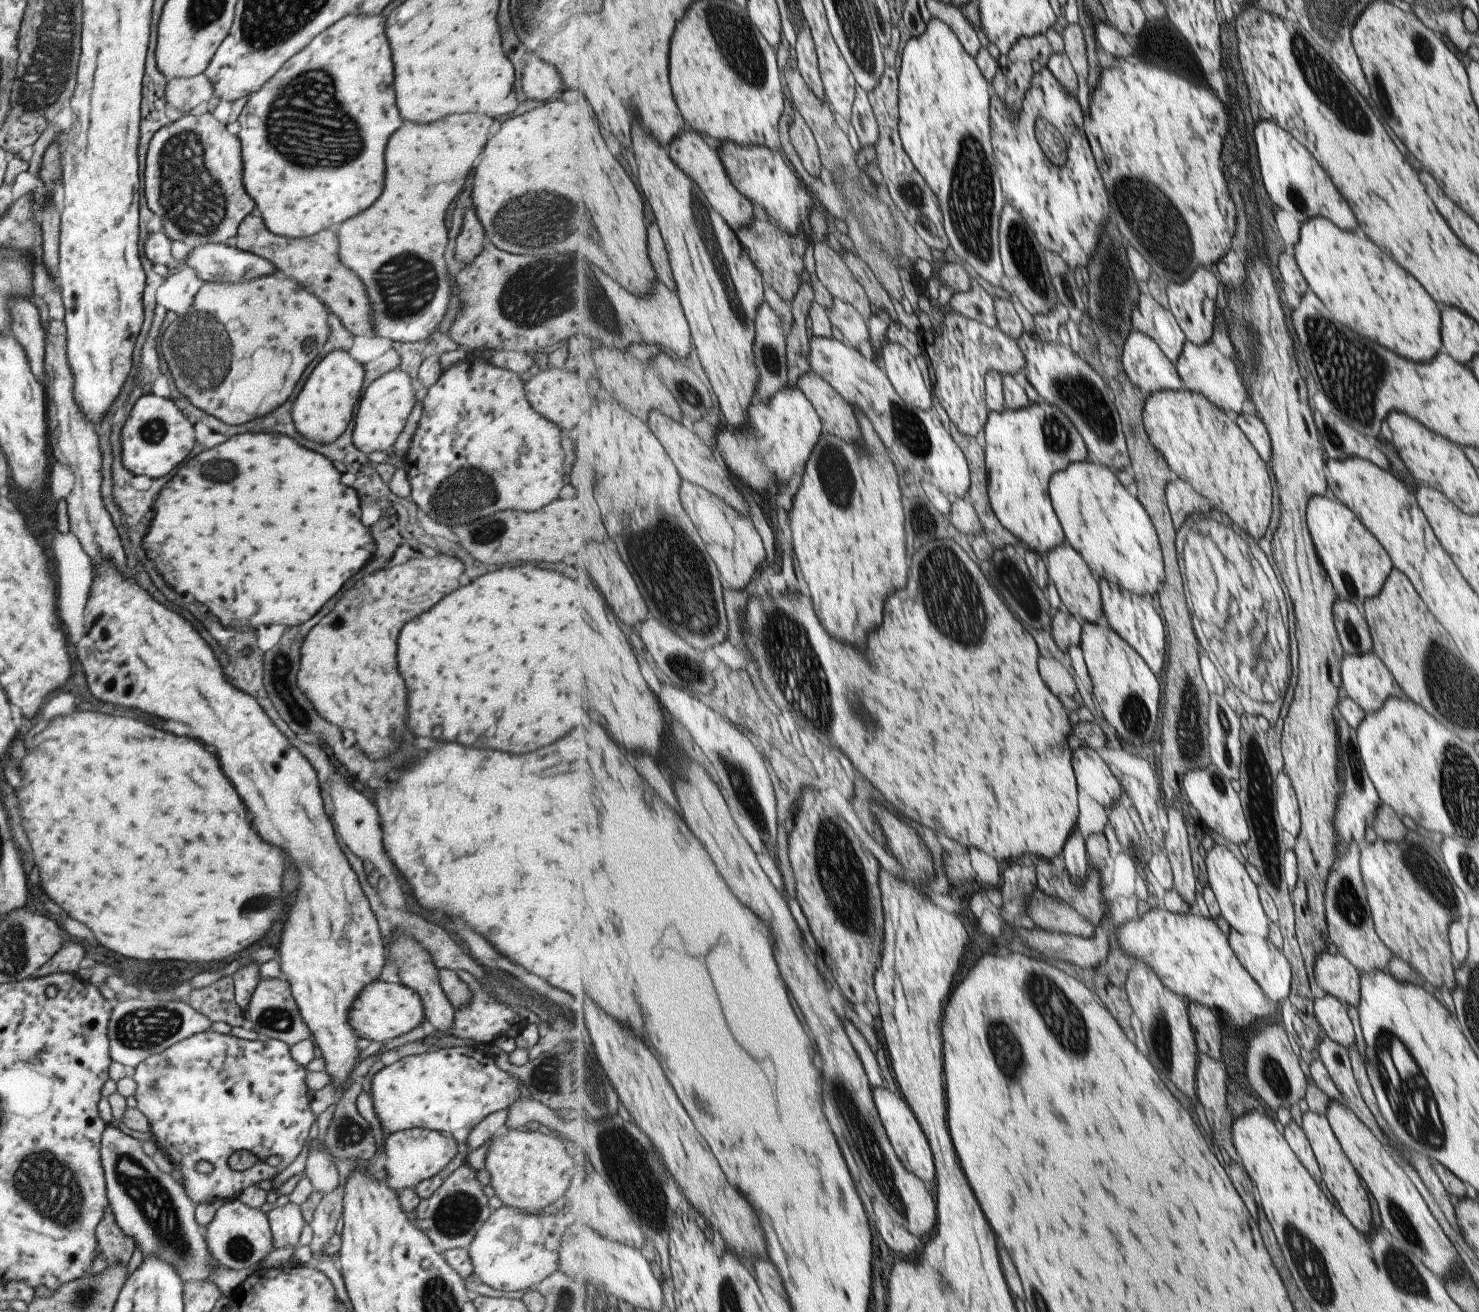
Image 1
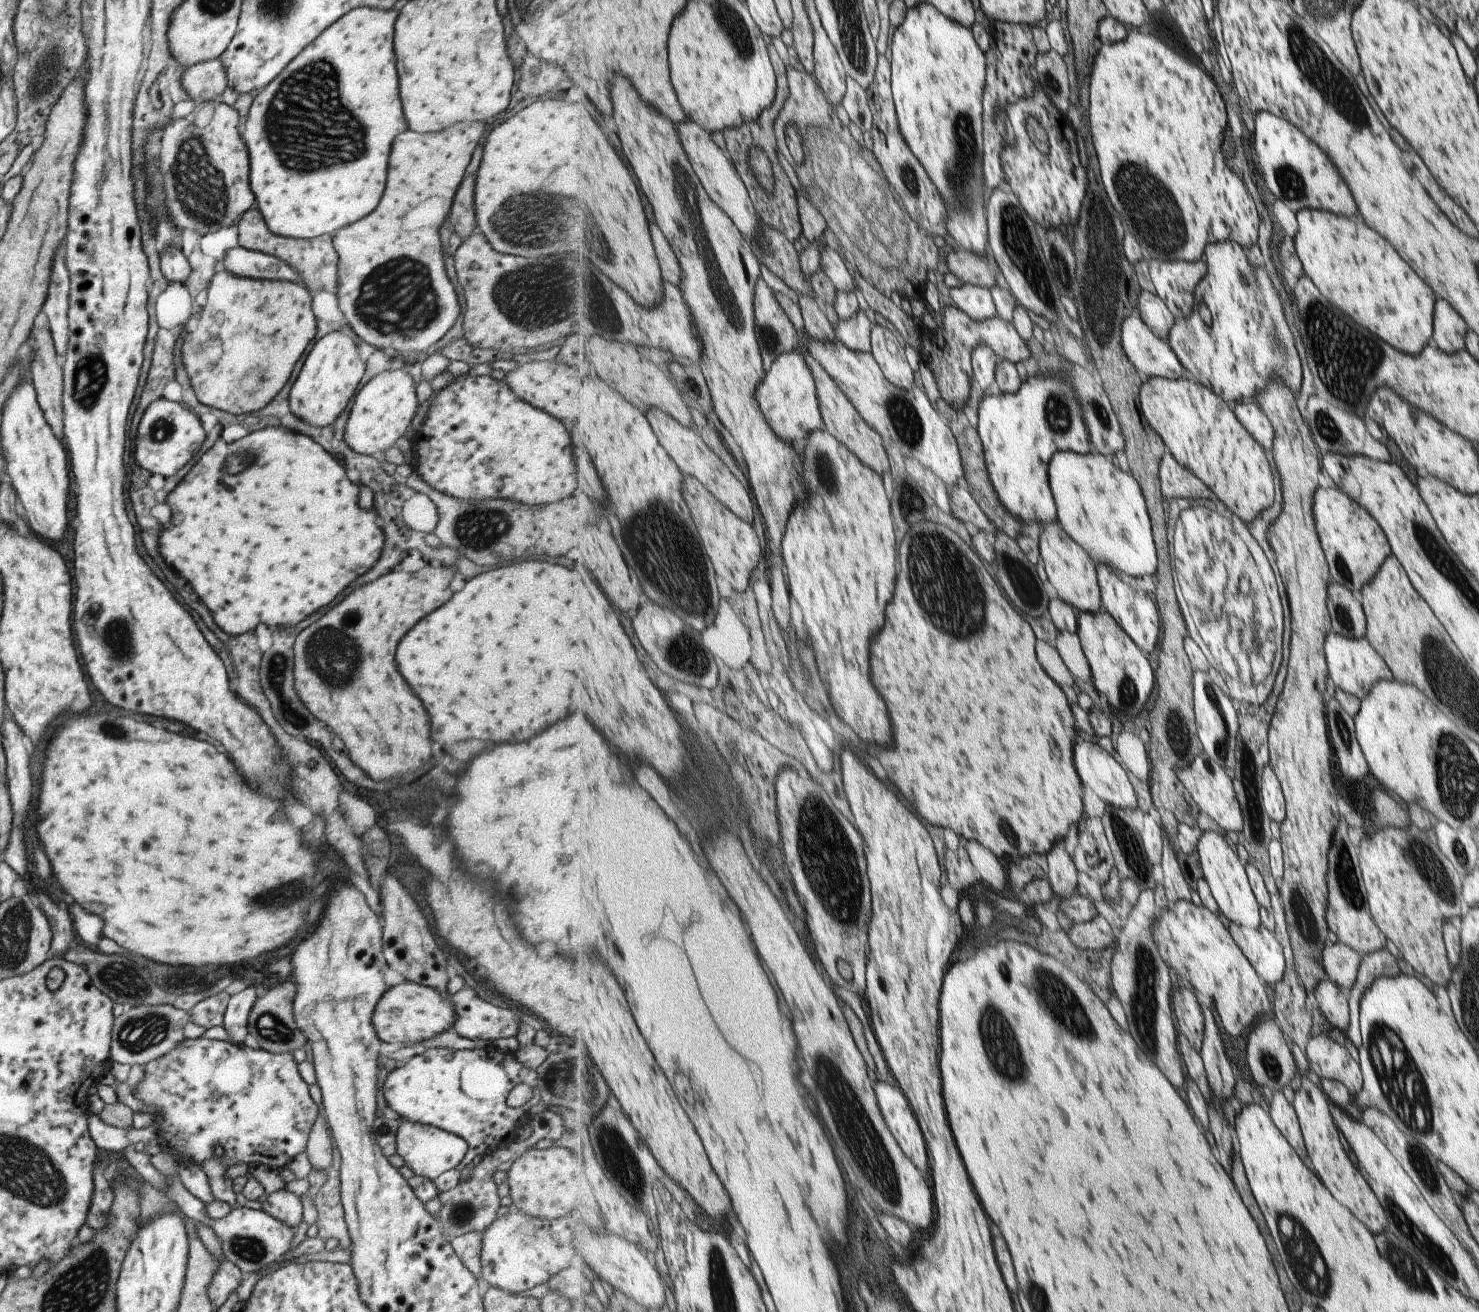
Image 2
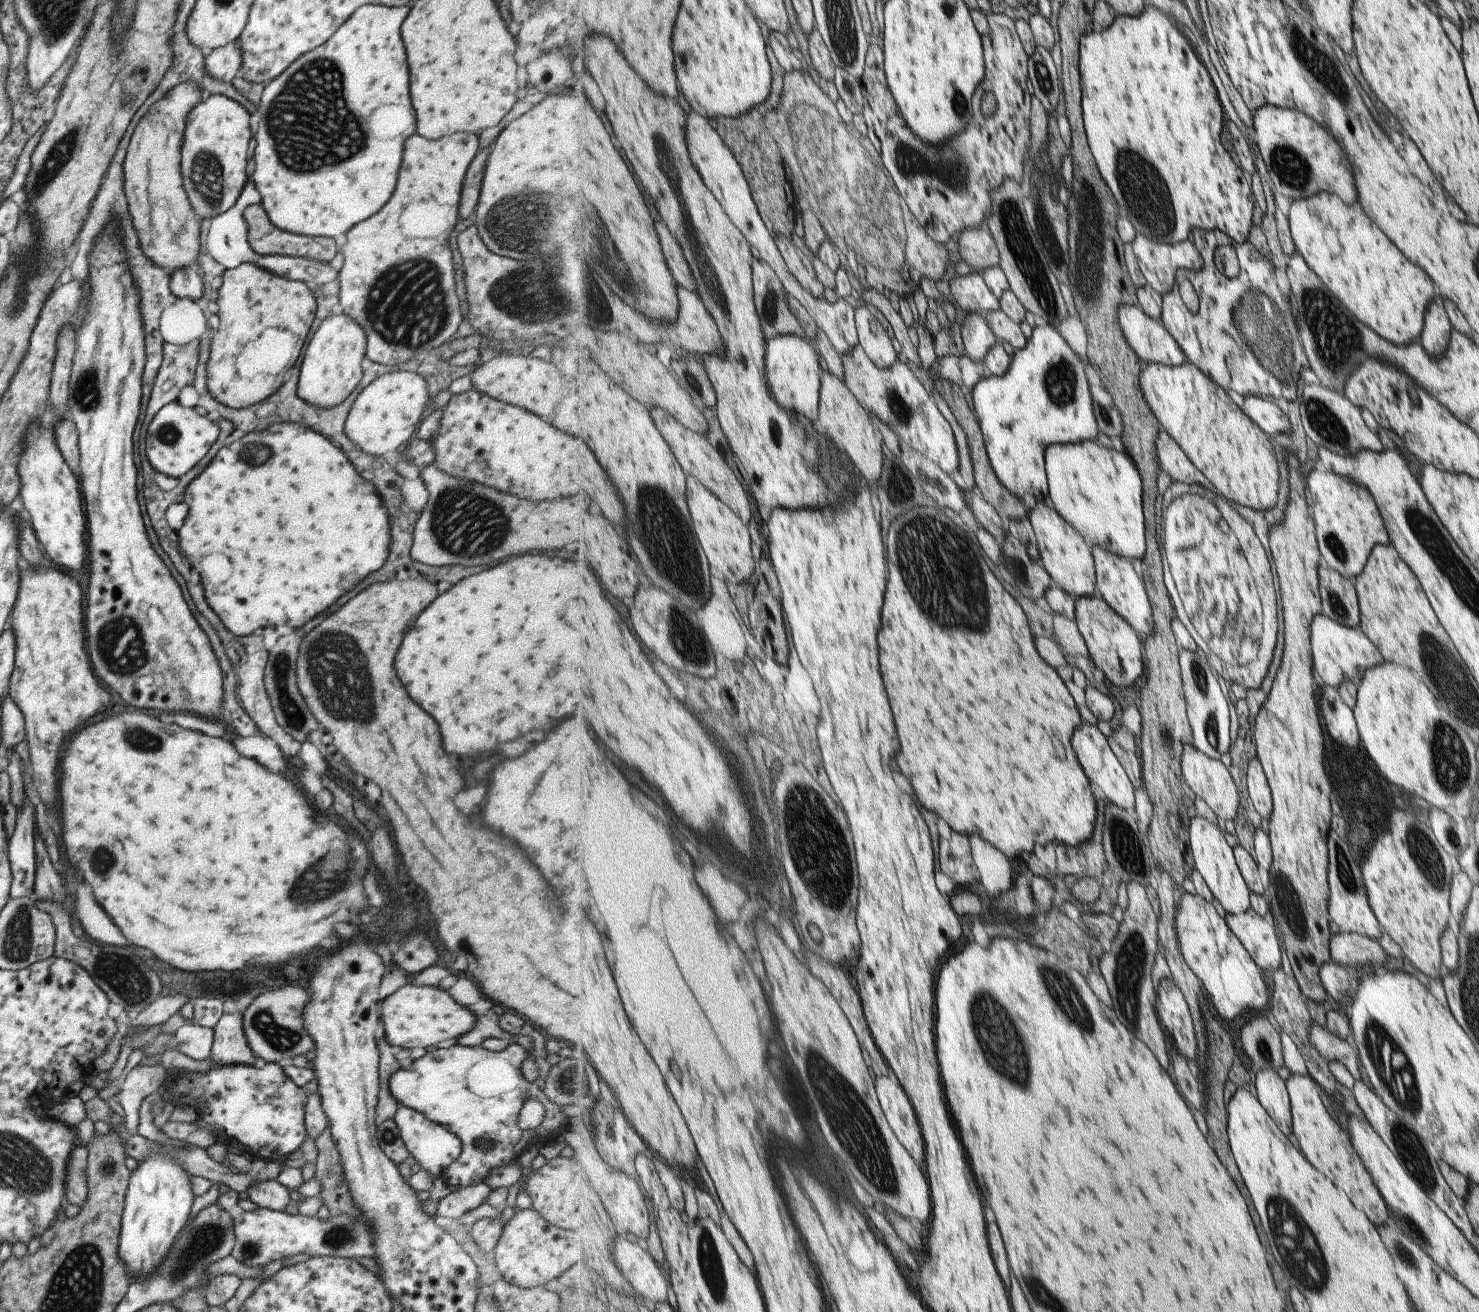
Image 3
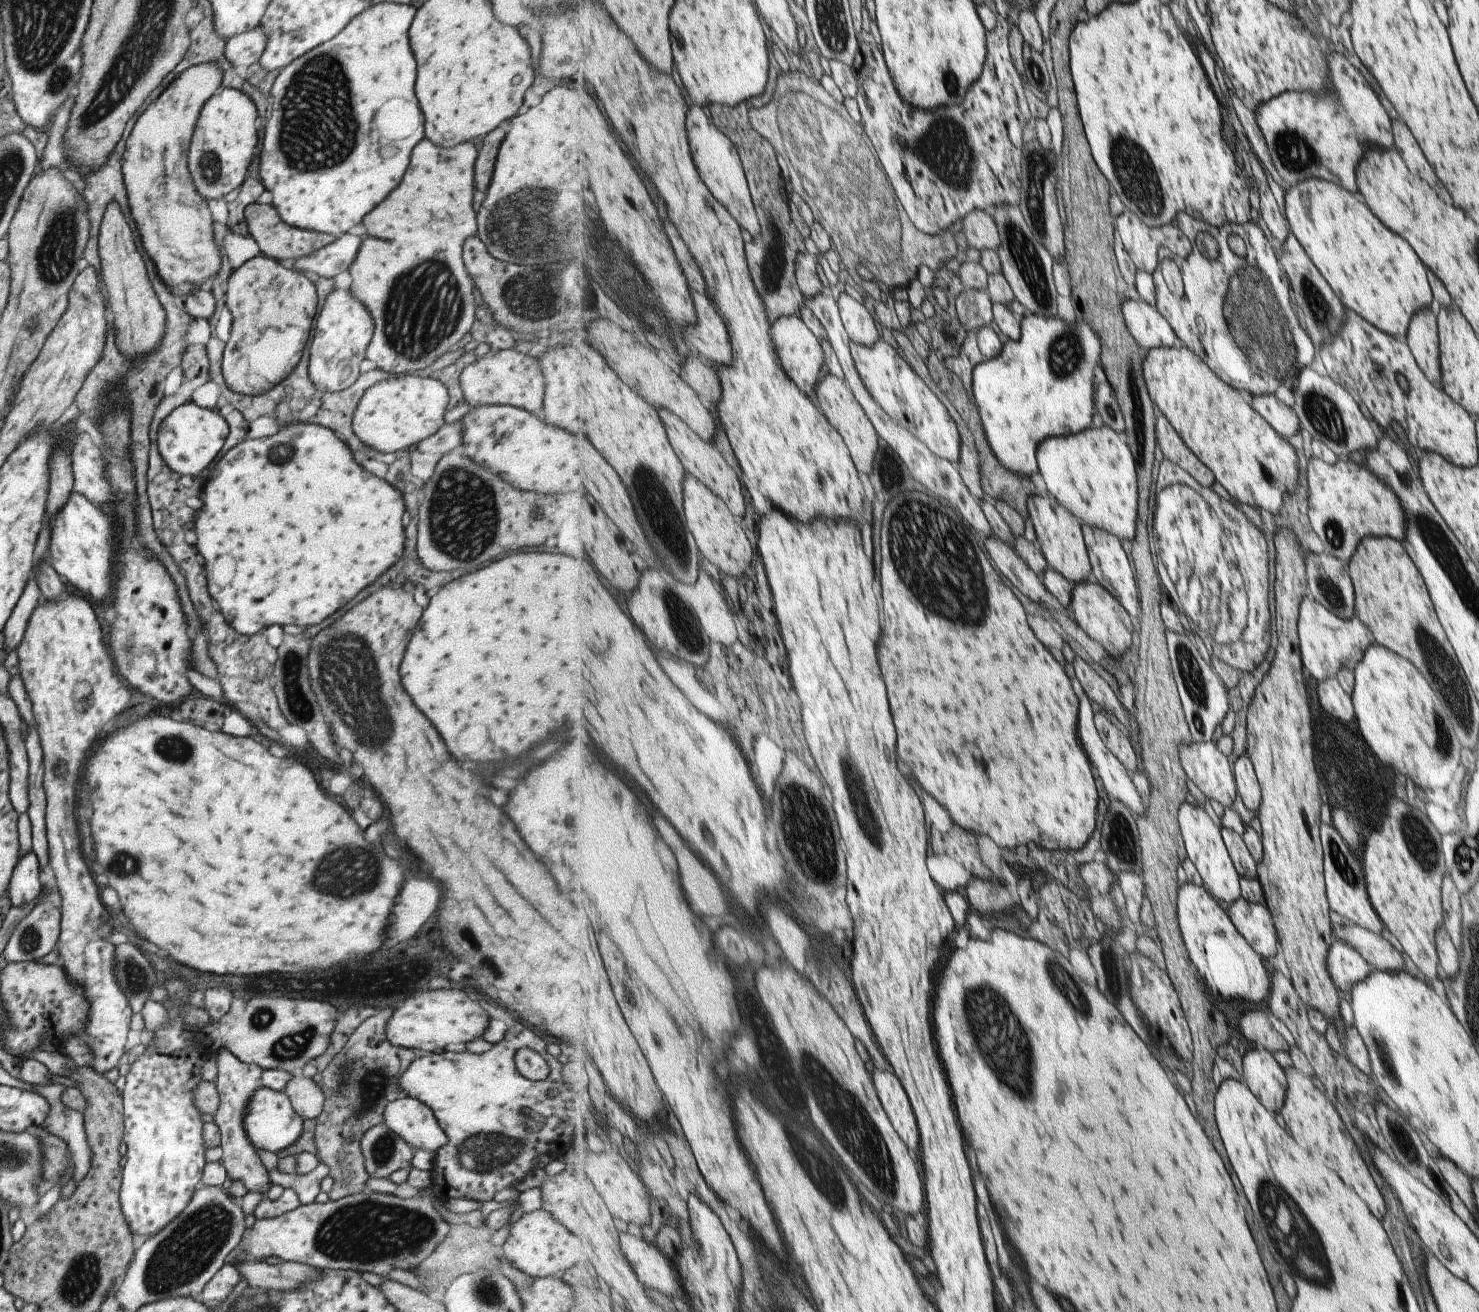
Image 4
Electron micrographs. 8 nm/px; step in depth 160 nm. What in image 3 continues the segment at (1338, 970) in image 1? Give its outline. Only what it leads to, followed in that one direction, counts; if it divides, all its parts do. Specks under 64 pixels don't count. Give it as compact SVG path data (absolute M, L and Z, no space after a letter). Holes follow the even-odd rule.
M1355 932L1332 934L1329 948L1331 961L1341 966L1371 965L1380 968L1388 958L1375 939Z

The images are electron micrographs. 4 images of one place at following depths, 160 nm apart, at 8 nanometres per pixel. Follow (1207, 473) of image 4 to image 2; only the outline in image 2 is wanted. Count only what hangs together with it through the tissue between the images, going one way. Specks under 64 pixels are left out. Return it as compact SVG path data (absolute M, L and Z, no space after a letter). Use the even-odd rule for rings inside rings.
M1170 451L1165 452L1160 465L1160 484L1163 495L1171 498L1205 498L1212 500L1215 495L1213 490L1195 476L1189 468L1181 466Z

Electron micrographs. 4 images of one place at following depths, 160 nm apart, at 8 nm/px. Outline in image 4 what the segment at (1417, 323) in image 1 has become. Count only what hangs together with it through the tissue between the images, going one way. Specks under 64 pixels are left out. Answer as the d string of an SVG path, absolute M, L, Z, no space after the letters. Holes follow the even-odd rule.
M1311 177L1305 180L1305 182L1298 182L1295 188L1285 189L1284 212L1286 221L1288 222L1288 230L1298 240L1298 243L1302 245L1307 256L1310 257L1310 261L1315 265L1315 268L1318 269L1319 274L1326 280L1326 283L1332 288L1333 292L1338 296L1338 299L1342 301L1345 310L1352 310L1363 320L1371 323L1376 329L1393 337L1405 336L1407 330L1409 330L1410 320L1417 314L1418 310L1432 307L1431 290L1429 290L1429 284L1427 284L1427 278L1425 278L1423 263L1419 260L1415 252L1413 252L1413 249L1406 240L1403 240L1398 234L1393 234L1393 232L1387 230L1387 228L1369 212L1359 192L1352 193L1329 181Z

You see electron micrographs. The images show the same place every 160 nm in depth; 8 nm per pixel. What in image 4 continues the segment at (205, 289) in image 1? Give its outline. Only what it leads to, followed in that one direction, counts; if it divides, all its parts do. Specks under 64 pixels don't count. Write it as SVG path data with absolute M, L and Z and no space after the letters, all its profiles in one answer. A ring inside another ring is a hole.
M255 256L246 260L236 269L233 269L226 280L226 307L231 315L229 340L224 342L222 350L220 376L229 390L255 396L265 390L272 389L280 380L283 380L301 358L305 348L305 340L309 332L309 324L318 310L316 288L303 273L293 269L283 268L266 256ZM299 332L303 338L301 342L287 342L287 334Z

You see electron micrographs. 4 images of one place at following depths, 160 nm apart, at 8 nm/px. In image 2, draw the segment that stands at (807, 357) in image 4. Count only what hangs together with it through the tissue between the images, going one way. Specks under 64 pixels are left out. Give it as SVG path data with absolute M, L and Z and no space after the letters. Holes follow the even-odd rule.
M801 349L785 352L783 356L779 354L773 360L771 370L766 372L766 379L758 388L758 400L775 432L783 436L783 440L787 440L789 444L793 444L795 440L809 438L808 435L816 431L826 430L819 405L818 384Z

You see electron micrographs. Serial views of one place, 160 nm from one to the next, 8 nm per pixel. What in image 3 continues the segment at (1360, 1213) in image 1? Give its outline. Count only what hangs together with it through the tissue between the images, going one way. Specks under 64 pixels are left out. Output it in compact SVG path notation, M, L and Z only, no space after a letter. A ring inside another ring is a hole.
M1290 1074L1287 1077L1287 1095L1291 1102L1291 1116L1293 1116L1292 1134L1298 1142L1299 1154L1329 1182L1333 1182L1349 1198L1350 1202L1355 1204L1357 1210L1367 1212L1367 1218L1371 1224L1379 1226L1387 1220L1387 1210L1378 1192L1377 1186L1371 1181L1370 1174L1367 1173L1362 1161L1357 1158L1357 1153L1353 1150L1354 1146L1349 1144L1347 1134L1337 1126L1335 1120L1327 1116L1327 1112L1321 1112L1321 1100L1317 1094L1317 1086L1313 1084L1311 1078L1300 1076L1299 1074Z

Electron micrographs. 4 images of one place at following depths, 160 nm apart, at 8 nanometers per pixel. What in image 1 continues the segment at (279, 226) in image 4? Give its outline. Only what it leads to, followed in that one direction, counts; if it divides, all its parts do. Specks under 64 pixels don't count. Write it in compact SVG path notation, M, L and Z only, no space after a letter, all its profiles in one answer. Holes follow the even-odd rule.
M251 212L239 223L235 246L270 262L275 274L311 290L325 304L329 314L335 315L351 335L369 338L376 336L366 288L353 271L340 263L338 238L334 229L325 229L307 238L288 239L270 233L262 218L256 212Z

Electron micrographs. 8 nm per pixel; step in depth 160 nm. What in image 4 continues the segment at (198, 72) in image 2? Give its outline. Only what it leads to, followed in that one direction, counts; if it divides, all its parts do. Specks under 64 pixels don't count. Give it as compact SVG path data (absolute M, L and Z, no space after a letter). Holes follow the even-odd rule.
M258 28L229 37L223 45L223 64L225 67L249 66L257 62L265 46L265 35Z

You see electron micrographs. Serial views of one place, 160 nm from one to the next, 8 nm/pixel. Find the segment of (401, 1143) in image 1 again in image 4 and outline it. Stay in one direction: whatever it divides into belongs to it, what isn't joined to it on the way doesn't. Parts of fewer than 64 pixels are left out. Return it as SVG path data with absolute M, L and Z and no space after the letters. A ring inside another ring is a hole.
M404 1093L384 1108L382 1123L387 1129L393 1131L399 1138L403 1139L413 1148L413 1151L421 1149L435 1154L436 1150L446 1143L446 1134L437 1124L429 1108L422 1102L419 1102L415 1098L408 1097Z

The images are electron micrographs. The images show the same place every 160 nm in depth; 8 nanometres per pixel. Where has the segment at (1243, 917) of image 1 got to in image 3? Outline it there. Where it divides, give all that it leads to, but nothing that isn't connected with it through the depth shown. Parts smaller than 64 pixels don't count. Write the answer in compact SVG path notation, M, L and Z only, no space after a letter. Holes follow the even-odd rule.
M1195 816L1186 827L1191 838L1189 840L1193 852L1196 870L1201 872L1214 897L1228 914L1243 914L1249 906L1249 890L1239 873L1237 857L1234 848L1227 842L1223 830L1203 817Z

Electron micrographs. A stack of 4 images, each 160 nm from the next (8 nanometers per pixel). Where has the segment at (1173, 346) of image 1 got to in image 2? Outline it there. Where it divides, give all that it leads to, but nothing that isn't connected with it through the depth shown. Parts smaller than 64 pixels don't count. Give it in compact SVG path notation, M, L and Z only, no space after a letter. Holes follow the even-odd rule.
M1145 290L1139 296L1137 313L1159 338L1169 339L1176 317L1156 293Z

